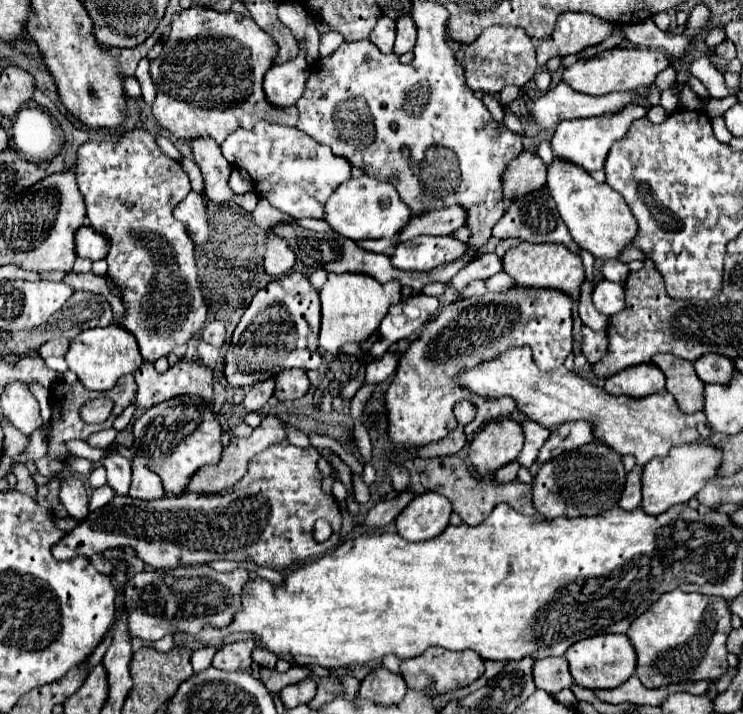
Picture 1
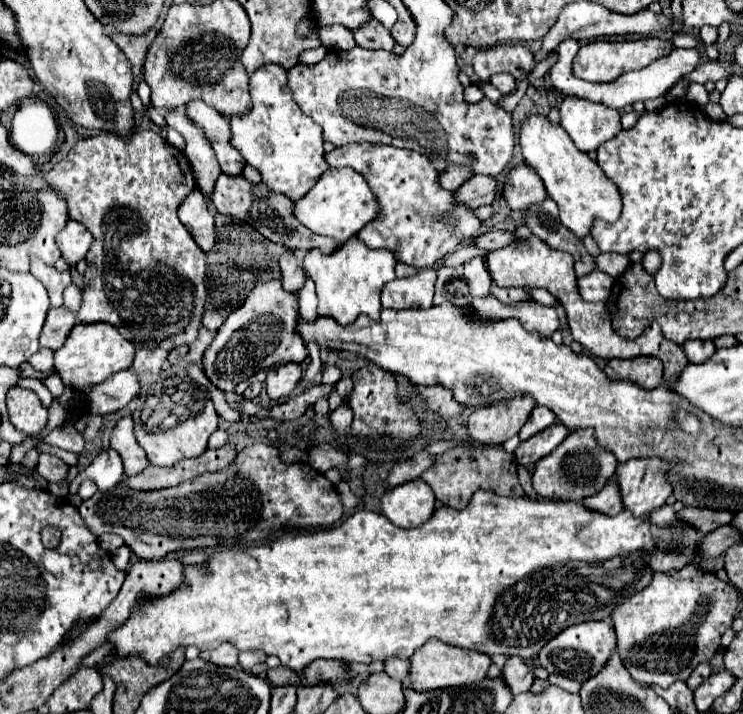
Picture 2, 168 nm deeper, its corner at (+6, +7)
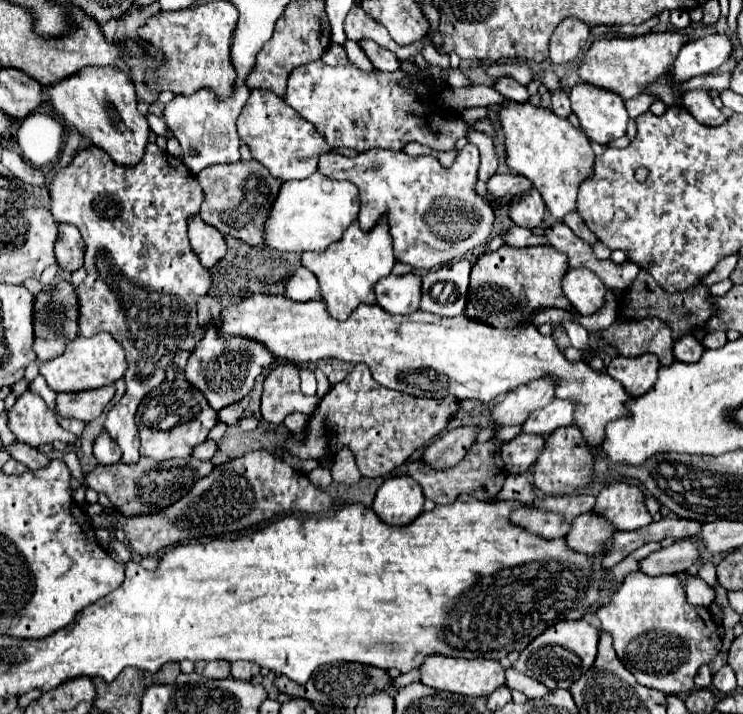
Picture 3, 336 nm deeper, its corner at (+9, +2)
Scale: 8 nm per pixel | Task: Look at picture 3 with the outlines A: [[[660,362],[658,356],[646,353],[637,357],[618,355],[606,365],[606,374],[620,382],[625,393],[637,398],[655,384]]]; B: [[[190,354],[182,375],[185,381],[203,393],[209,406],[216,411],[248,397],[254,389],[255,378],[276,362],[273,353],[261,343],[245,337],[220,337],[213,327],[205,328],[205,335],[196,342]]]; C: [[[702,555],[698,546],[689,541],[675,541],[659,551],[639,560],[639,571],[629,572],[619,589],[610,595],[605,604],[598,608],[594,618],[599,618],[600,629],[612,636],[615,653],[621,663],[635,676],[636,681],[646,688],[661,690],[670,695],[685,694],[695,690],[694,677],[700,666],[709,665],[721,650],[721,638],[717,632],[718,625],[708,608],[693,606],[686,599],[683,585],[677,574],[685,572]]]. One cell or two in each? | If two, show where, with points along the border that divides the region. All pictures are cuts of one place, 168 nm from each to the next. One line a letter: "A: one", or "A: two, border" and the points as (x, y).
A: one
B: one
C: two, border (639, 571), (651, 576), (662, 574), (675, 575)

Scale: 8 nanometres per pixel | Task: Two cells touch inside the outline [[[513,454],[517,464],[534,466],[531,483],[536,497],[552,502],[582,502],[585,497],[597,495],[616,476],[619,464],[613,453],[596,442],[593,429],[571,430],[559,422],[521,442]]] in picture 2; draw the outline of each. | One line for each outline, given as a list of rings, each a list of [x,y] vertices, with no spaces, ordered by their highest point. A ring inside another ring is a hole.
[[[555,422],[551,428],[544,429],[543,432],[533,436],[531,440],[521,442],[513,453],[517,464],[523,467],[535,466],[540,459],[552,453],[570,432],[571,429]]]
[[[593,429],[571,430],[568,437],[565,437],[564,441],[552,453],[549,453],[535,464],[531,471],[532,488],[534,488],[536,497],[540,499],[552,502],[582,502],[585,497],[597,495],[601,489],[604,489],[605,485],[608,485],[610,480],[616,476],[618,464],[619,461],[616,460],[613,453],[604,450],[604,447],[596,442]]]

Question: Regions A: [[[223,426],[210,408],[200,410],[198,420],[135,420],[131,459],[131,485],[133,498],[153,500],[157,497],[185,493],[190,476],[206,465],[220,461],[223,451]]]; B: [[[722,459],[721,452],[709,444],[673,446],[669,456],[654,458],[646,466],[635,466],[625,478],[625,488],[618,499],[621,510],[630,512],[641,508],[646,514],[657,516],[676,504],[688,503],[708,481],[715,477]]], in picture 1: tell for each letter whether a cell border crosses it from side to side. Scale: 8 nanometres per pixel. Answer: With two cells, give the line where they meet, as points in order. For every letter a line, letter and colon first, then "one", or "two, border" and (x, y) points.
A: two, border (134, 448), (138, 458), (157, 474), (165, 492)
B: two, border (643, 467), (640, 473), (641, 500), (639, 507)

